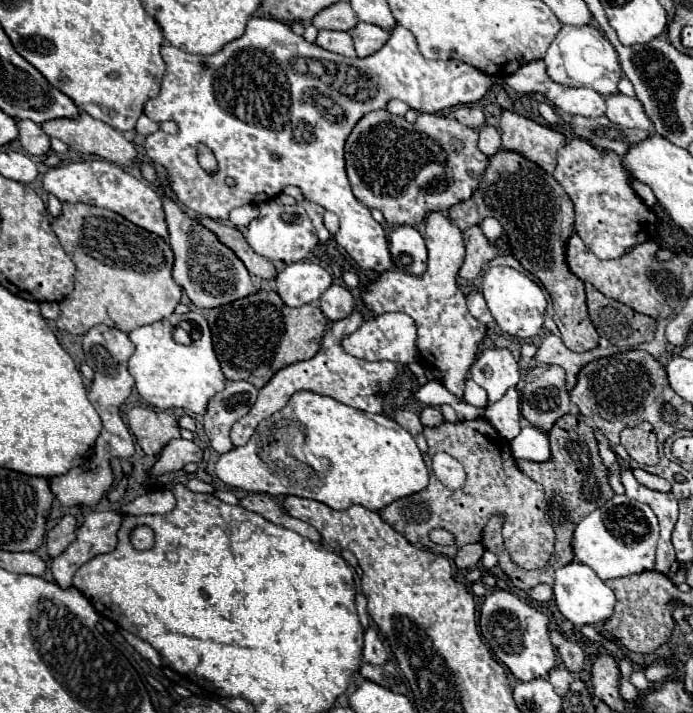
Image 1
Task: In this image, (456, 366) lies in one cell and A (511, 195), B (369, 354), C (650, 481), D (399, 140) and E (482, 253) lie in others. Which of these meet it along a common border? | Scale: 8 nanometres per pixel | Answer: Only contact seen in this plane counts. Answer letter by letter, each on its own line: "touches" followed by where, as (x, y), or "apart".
A: touches (454, 222)
B: touches (414, 324)
C: apart
D: touches (430, 212)
E: touches (464, 254)

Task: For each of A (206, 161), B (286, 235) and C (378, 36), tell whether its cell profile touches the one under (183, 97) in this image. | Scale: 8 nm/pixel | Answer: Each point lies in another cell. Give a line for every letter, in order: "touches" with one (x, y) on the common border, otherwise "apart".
A: touches (212, 154)
B: touches (266, 200)
C: touches (377, 50)

